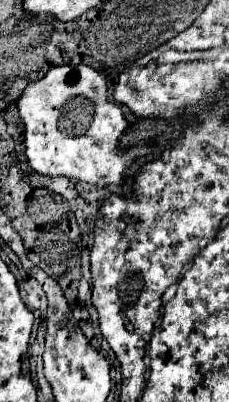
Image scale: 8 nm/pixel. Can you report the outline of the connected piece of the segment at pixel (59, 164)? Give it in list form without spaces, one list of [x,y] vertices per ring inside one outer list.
[[[85,64],[51,68],[45,78],[25,88],[17,108],[25,124],[27,160],[43,176],[69,176],[89,184],[121,186],[131,162],[153,150],[153,146],[139,146],[127,152],[117,148],[119,136],[129,124],[121,108],[107,100],[105,76]]]

